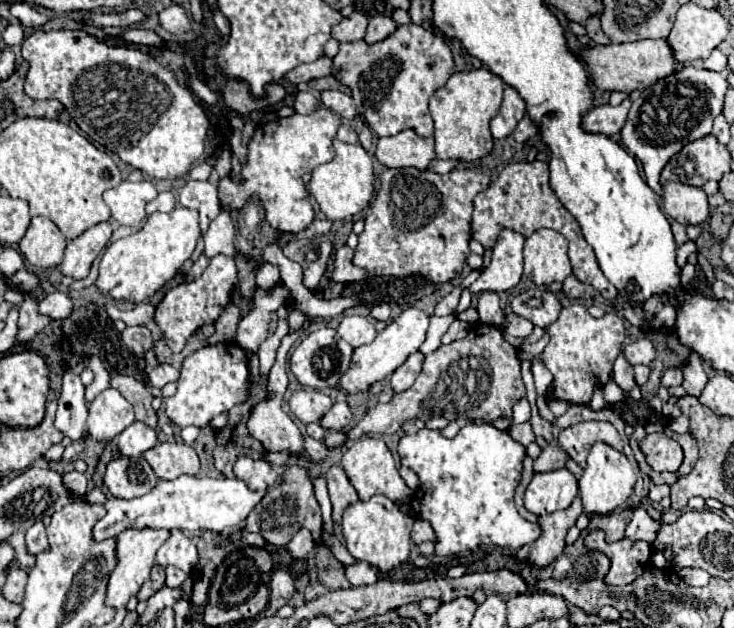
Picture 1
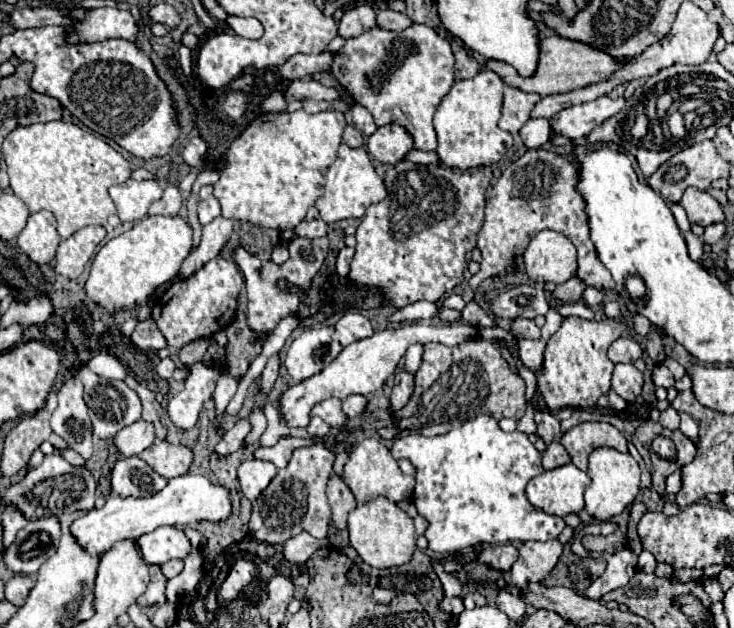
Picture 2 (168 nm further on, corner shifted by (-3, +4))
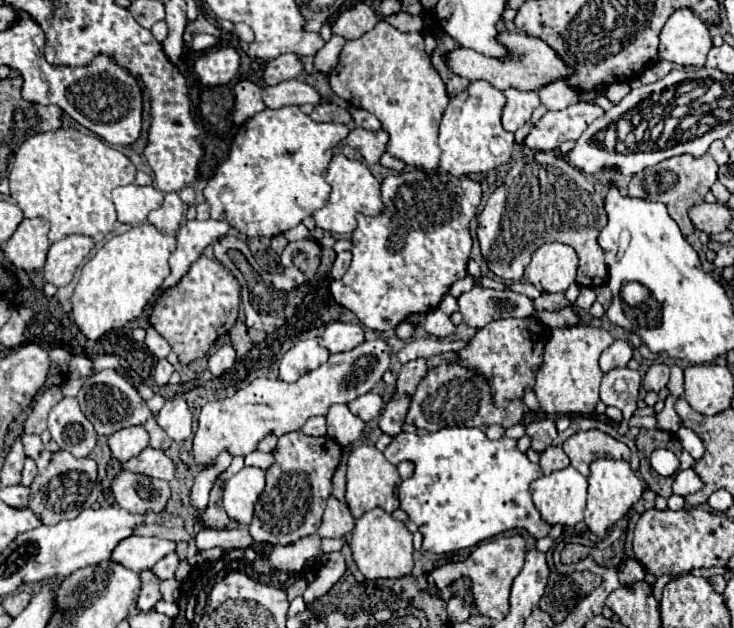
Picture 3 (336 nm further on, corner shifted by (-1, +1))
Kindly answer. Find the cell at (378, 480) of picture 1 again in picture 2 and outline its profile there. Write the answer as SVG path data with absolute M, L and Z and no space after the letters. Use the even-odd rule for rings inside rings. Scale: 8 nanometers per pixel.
M365 438L351 448L347 462L343 466L343 480L347 482L347 486L351 488L351 492L355 494L359 504L371 502L377 496L385 496L391 502L401 502L401 500L409 498L413 494L413 488L415 488L415 478L403 474L401 468L397 466L395 458L391 456L389 448L383 446L375 438Z

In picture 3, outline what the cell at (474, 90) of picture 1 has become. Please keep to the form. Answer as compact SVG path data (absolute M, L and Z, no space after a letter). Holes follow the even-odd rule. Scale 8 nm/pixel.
M473 81L461 95L449 101L439 127L441 169L461 177L469 173L487 173L509 163L515 137L501 125L503 105L505 95L487 81Z

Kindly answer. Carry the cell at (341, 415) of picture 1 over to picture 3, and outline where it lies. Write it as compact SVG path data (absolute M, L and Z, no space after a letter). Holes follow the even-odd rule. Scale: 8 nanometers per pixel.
M365 393L361 397L357 397L355 401L349 403L349 409L353 415L361 417L363 421L373 421L381 415L383 409L383 397L377 393Z

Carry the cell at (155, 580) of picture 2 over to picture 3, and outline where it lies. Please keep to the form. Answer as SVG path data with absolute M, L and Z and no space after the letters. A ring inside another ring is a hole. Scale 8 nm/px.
M141 571L139 573L141 577L141 593L139 593L139 599L137 599L137 609L139 611L151 611L155 607L155 603L161 599L161 593L159 593L159 579L153 571Z

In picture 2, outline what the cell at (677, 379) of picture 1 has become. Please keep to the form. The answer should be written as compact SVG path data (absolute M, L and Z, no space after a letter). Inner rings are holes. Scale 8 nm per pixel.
M659 364L659 366L655 366L655 370L653 370L653 382L655 382L655 386L671 388L671 386L675 384L675 378L673 378L673 374L669 372L669 368L667 368L665 364Z

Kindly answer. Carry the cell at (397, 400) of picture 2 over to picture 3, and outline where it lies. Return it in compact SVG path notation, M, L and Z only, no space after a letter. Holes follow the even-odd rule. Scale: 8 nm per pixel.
M401 395L401 397L395 397L395 399L387 401L387 405L385 405L383 413L381 413L381 419L379 419L381 431L385 435L401 433L407 409L409 409L409 397L407 395Z

